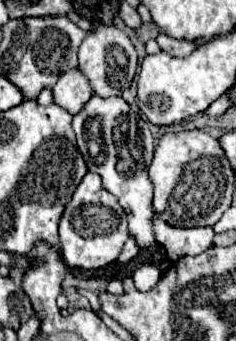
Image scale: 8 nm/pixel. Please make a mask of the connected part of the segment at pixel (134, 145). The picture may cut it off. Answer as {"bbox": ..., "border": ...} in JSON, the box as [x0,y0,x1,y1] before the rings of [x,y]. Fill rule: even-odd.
{"bbox":[73,95,153,249],"border":[[[93,95],[83,111],[73,117],[73,131],[77,137],[77,147],[89,167],[89,171],[99,173],[103,177],[103,187],[113,193],[123,207],[129,219],[129,237],[135,239],[139,249],[153,247],[153,187],[147,179],[147,167],[153,159],[153,135],[149,131],[149,123],[141,119],[137,111],[129,107],[129,103],[121,97],[115,99],[99,99]]]}

